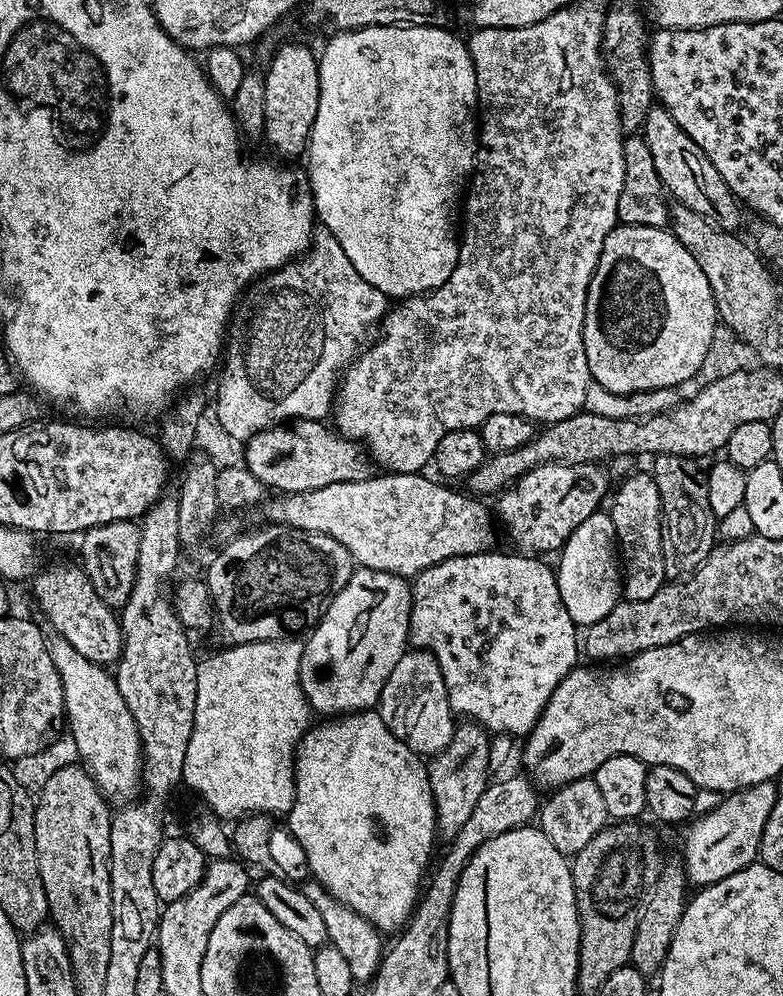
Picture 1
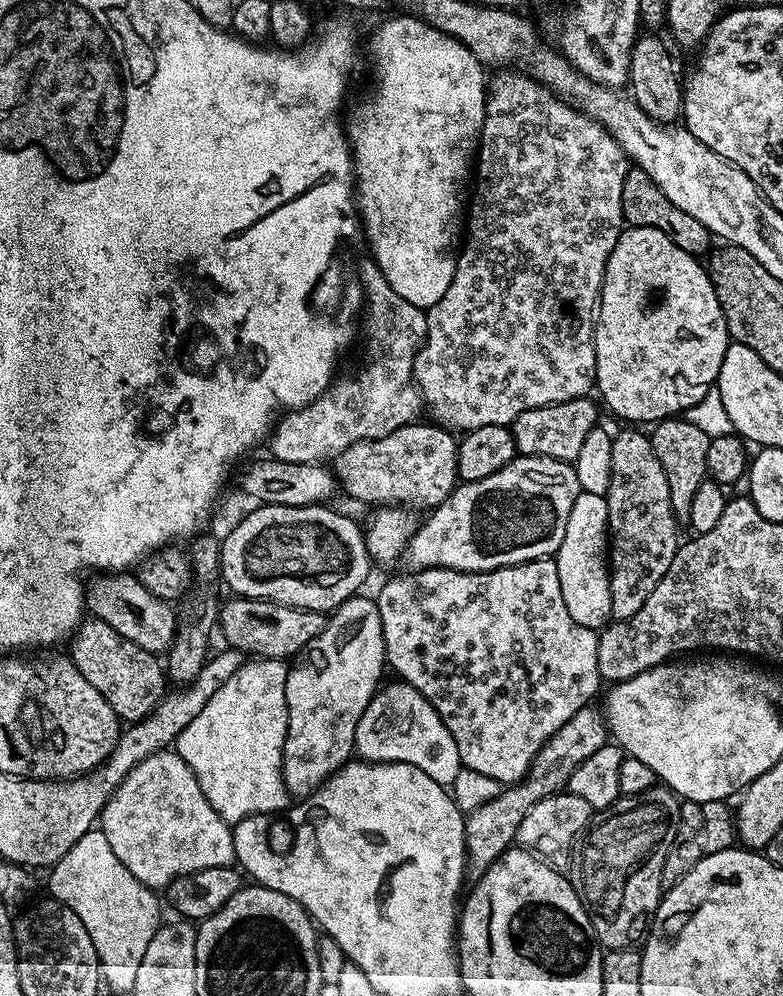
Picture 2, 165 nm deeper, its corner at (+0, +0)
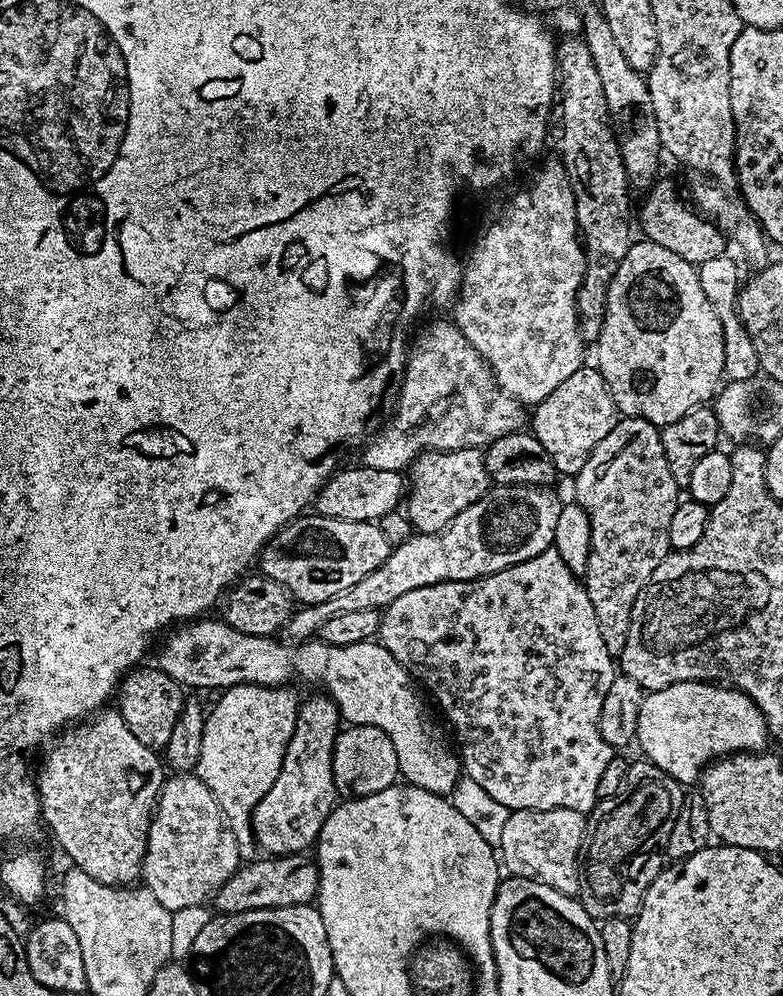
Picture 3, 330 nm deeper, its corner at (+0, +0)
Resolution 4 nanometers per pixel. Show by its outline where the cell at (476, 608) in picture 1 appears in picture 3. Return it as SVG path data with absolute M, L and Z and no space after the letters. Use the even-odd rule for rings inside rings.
M555 546L526 562L518 562L506 570L498 570L489 576L480 576L476 580L447 580L418 590L409 590L402 598L394 598L388 608L383 609L380 618L379 643L384 645L394 658L412 675L413 681L421 682L428 687L428 692L440 703L444 716L448 719L447 727L456 731L456 740L460 743L458 755L462 761L463 771L478 786L484 787L497 802L502 802L509 810L554 810L565 808L575 812L589 813L600 799L598 782L610 766L614 749L602 738L597 717L602 710L602 702L618 674L614 658L602 643L602 634L598 630L598 618L594 618L594 606L590 606L588 590L578 579L577 573L562 562ZM552 716L564 716L552 724Z

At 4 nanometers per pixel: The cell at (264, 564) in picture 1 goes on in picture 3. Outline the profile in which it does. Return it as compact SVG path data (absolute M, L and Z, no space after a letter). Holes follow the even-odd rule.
M301 514L285 524L261 550L258 572L269 576L292 594L301 605L326 602L341 590L366 578L370 570L378 570L386 562L390 545L376 522L346 522L342 518L326 518L319 514Z

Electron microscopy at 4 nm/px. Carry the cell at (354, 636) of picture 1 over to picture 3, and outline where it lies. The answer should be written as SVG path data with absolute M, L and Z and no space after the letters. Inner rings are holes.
M319 695L312 696L305 704L303 701L299 705L294 734L286 746L282 770L278 774L274 786L270 786L270 790L266 790L262 802L258 802L258 806L252 810L252 835L256 838L259 851L269 857L290 856L311 849L315 845L326 818L338 803L338 793L332 773L332 751L336 745L337 735L342 728L342 717L331 696Z

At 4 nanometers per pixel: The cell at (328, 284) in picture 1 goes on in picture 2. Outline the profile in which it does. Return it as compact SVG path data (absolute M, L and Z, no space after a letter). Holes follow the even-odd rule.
M361 267L358 275L362 285L362 296L366 301L366 312L368 308L368 321L362 324L363 331L364 328L368 331L368 361L365 362L360 376L354 377L353 380L337 379L329 384L328 389L313 404L289 411L279 417L278 423L270 433L271 455L275 459L295 464L328 462L339 456L342 450L358 442L377 440L386 438L386 434L394 434L394 430L413 423L419 417L416 415L419 414L420 408L422 412L422 397L419 388L416 387L416 381L412 379L412 367L428 333L428 313L414 302L406 302L402 294L395 292L390 282L386 282L381 268Z

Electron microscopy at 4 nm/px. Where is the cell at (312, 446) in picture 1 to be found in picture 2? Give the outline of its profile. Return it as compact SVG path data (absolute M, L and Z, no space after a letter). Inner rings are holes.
M435 422L420 423L407 424L394 430L394 434L386 434L386 438L363 440L342 450L334 460L334 475L342 492L360 498L369 506L415 506L423 510L437 508L456 489L460 480L456 449L458 440L449 429Z

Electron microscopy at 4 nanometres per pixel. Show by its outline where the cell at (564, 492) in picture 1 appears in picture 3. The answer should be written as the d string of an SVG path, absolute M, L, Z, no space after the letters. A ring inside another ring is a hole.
M497 484L489 487L488 493L482 498L478 498L478 502L474 502L474 506L466 506L466 510L462 510L462 514L458 514L458 518L454 518L454 522L450 522L448 527L440 532L421 532L413 534L408 541L395 545L389 551L386 562L382 562L382 566L378 566L378 570L370 570L370 574L366 574L366 578L360 579L359 582L354 582L354 586L349 586L347 590L341 590L339 594L334 594L334 598L326 598L326 602L318 602L317 604L305 604L297 607L292 613L292 617L284 623L283 628L280 629L278 636L285 644L302 645L307 644L309 640L313 639L319 633L322 626L326 624L327 619L334 618L334 614L347 614L356 612L357 610L374 610L385 609L390 606L390 602L394 602L394 598L402 598L402 594L407 594L409 590L418 590L422 586L430 586L438 582L446 582L447 580L476 580L480 576L489 576L498 570L506 570L510 566L514 566L518 562L526 562L530 558L534 558L538 554L542 554L556 543L556 531L558 530L558 514L562 507L562 500L552 493L553 489L548 486L537 486L534 484Z

